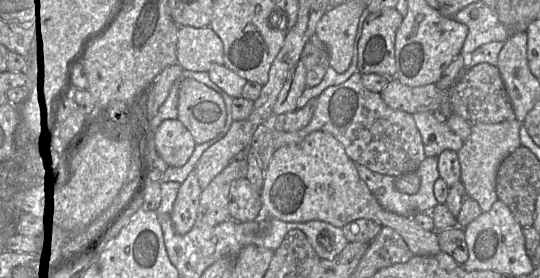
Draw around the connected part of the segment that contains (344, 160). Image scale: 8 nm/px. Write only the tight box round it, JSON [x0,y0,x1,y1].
[260,131,440,256]

